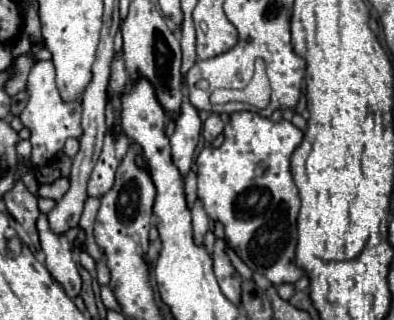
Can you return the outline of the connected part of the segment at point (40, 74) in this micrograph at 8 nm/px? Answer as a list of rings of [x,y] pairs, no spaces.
[[[36,62],[30,70],[28,82],[26,82],[26,92],[28,92],[28,104],[20,114],[22,126],[30,130],[30,144],[32,144],[32,154],[30,154],[30,164],[38,170],[52,162],[56,154],[64,148],[66,138],[80,138],[82,136],[82,126],[80,126],[80,102],[64,102],[60,98],[60,92],[56,88],[54,80],[54,64],[52,62]]]

